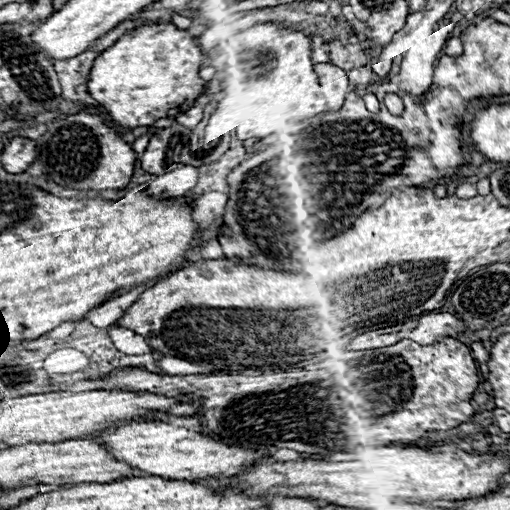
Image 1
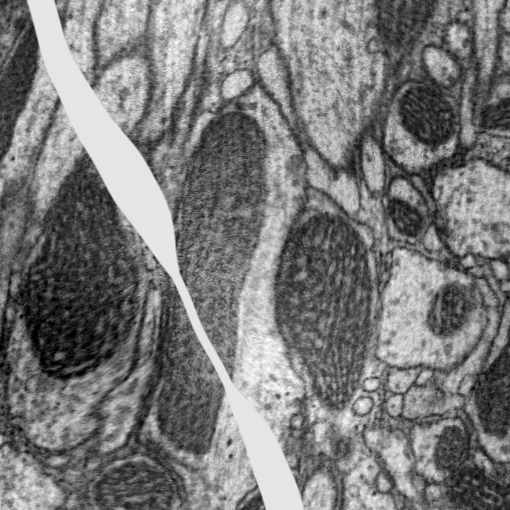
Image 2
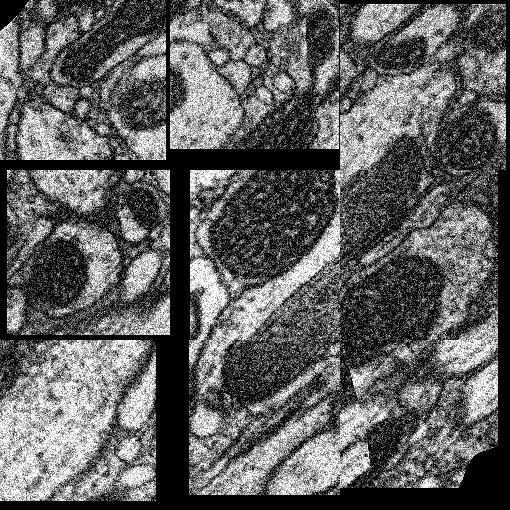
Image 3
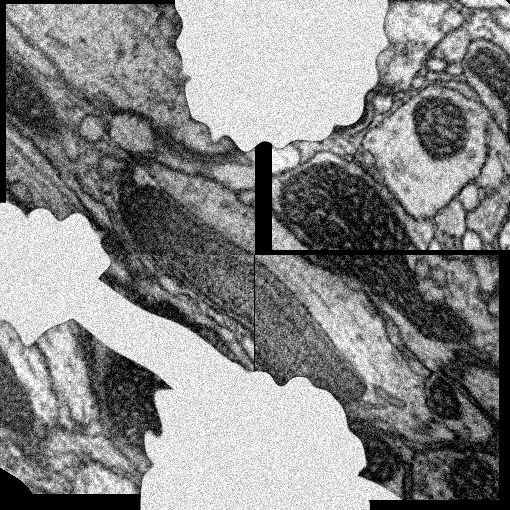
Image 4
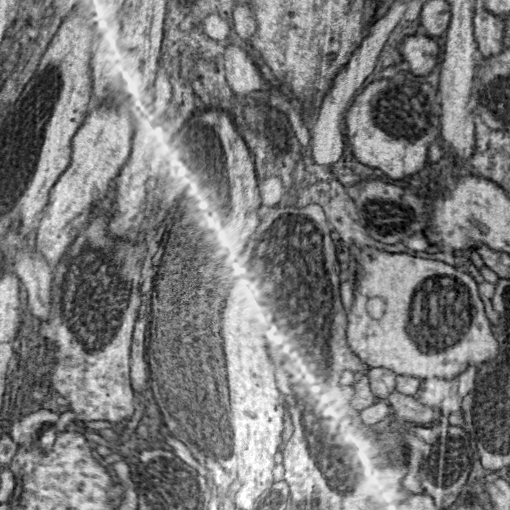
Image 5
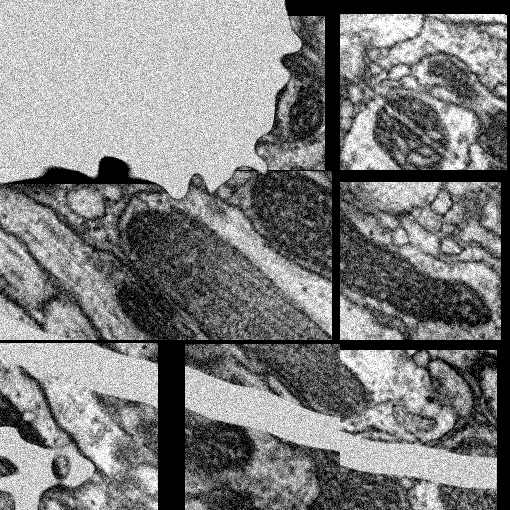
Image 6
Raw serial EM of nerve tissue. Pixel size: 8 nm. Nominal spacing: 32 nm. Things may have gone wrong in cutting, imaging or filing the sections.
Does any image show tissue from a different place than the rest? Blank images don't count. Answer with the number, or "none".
none

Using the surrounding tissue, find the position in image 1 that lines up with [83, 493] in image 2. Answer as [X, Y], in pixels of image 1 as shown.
[495, 322]

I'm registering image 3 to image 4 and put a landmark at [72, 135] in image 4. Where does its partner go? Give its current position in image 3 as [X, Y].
[135, 470]

